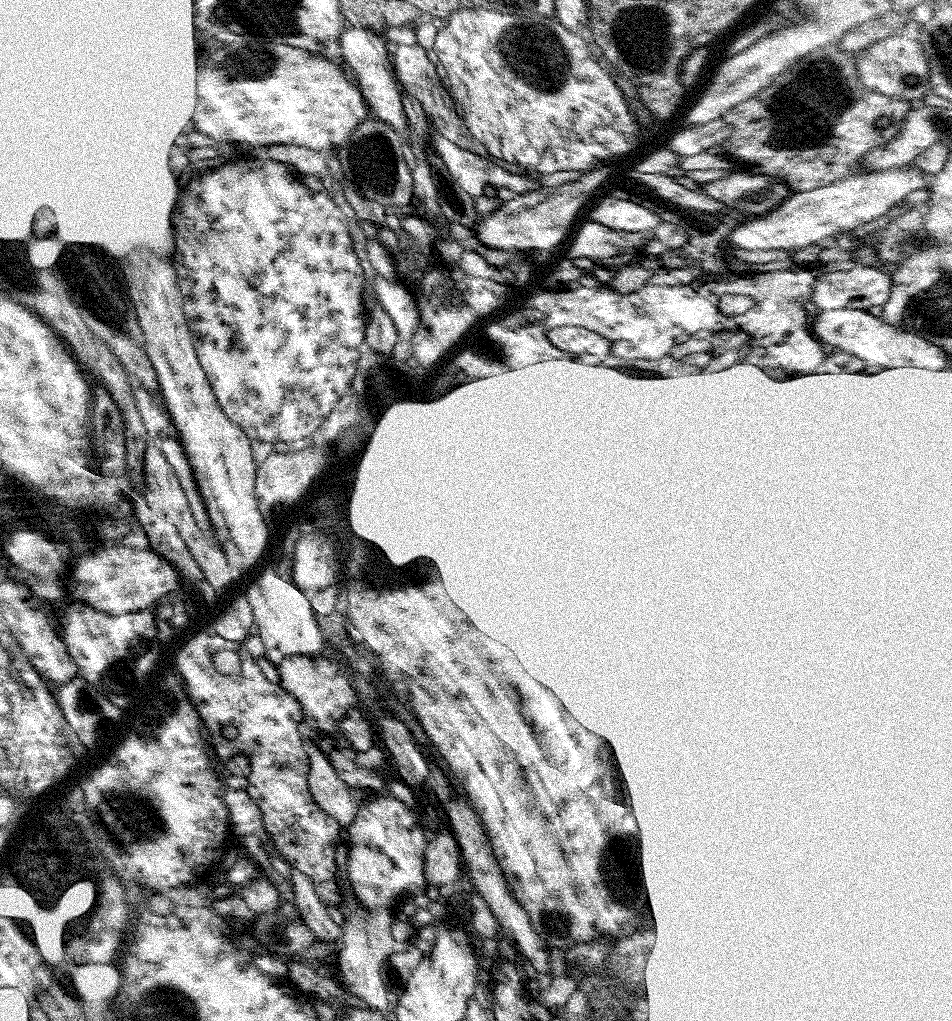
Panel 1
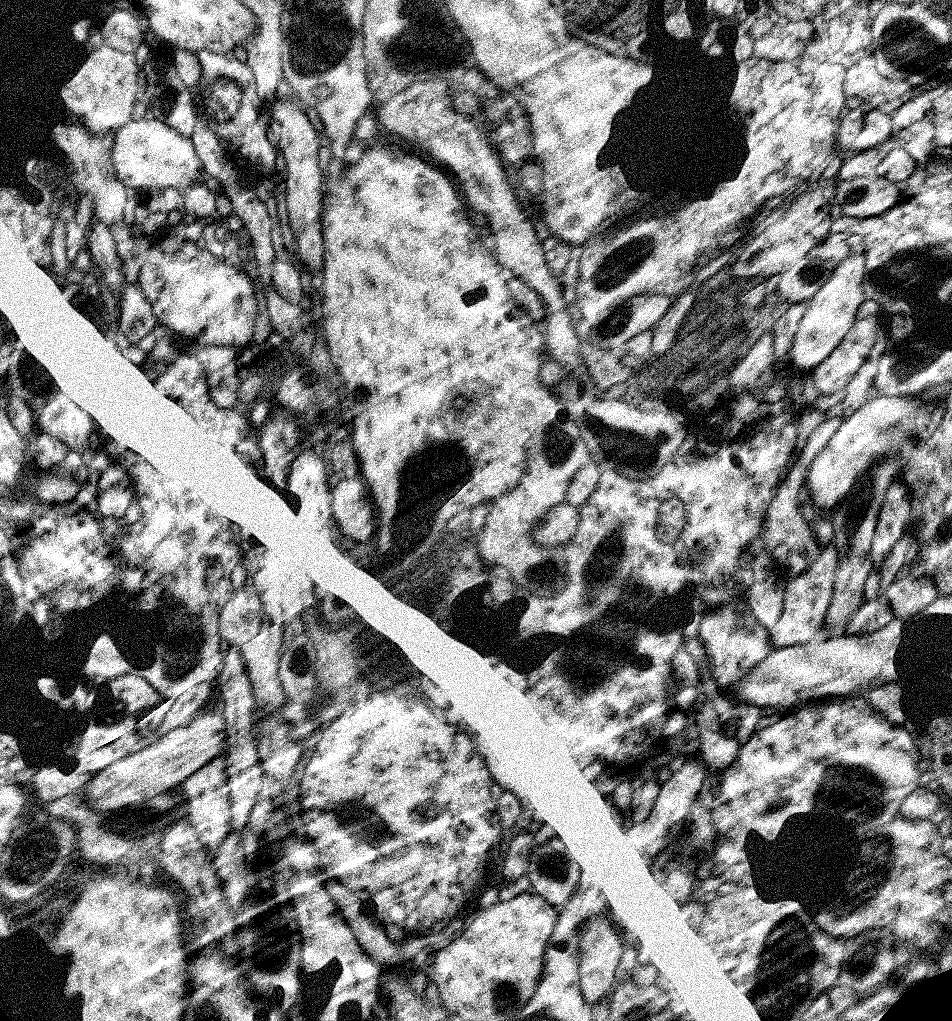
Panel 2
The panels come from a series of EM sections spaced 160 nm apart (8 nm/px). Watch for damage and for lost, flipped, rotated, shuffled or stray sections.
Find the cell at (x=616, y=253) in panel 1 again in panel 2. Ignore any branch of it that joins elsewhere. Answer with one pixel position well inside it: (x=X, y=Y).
(x=734, y=638)

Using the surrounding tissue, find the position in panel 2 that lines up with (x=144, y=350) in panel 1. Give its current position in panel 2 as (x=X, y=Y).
(x=263, y=869)

